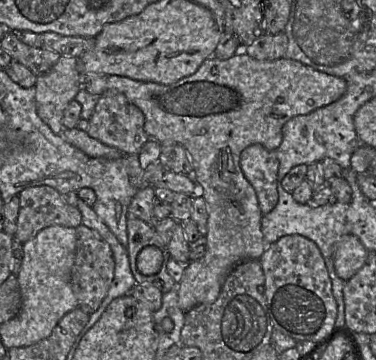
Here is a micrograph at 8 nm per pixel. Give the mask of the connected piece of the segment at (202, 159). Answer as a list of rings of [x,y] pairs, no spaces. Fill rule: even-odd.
[[[240,51],[227,60],[212,56],[194,74],[173,84],[142,82],[116,75],[95,75],[83,76],[83,88],[100,96],[109,90],[124,94],[143,112],[144,131],[149,138],[160,144],[181,144],[192,161],[197,184],[197,192],[193,196],[202,196],[207,202],[208,232],[204,256],[186,264],[178,283],[178,306],[186,313],[197,305],[213,303],[233,267],[245,260],[259,260],[267,248],[261,230],[263,215],[257,195],[240,166],[243,150],[254,144],[260,144],[269,151],[277,150],[283,139],[282,128],[287,121],[337,101],[345,94],[347,83],[343,78],[320,72],[296,60],[280,58],[261,61]]]

